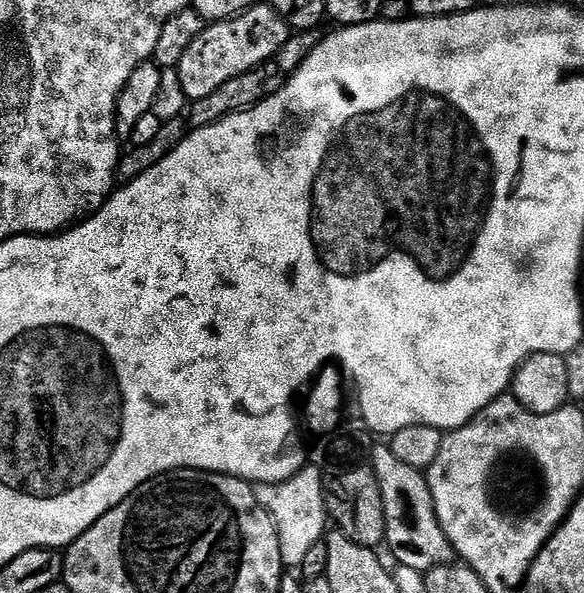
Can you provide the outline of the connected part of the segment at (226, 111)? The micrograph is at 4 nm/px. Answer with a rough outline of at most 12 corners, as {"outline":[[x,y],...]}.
{"outline":[[293,34],[272,59],[191,104],[191,126],[246,111],[288,82],[315,49]]}

